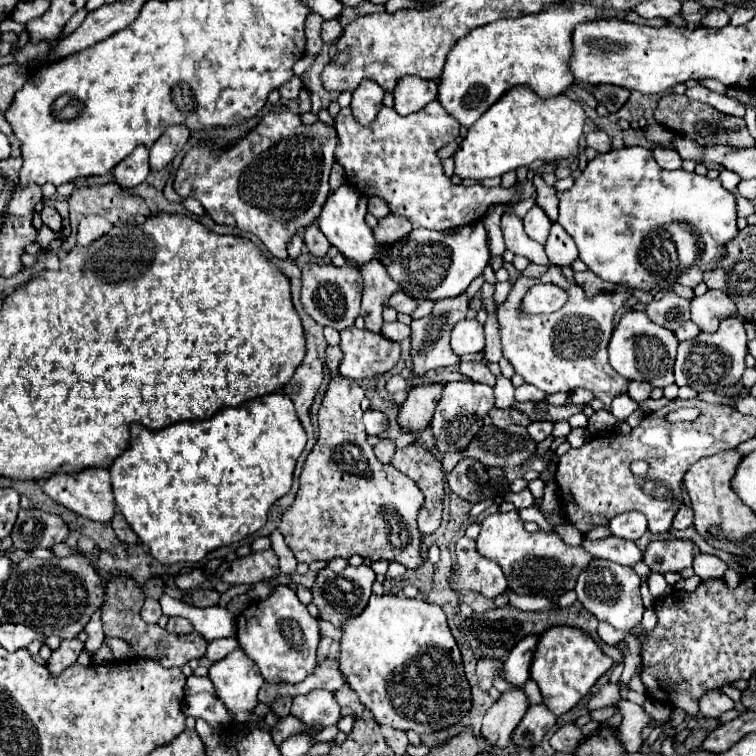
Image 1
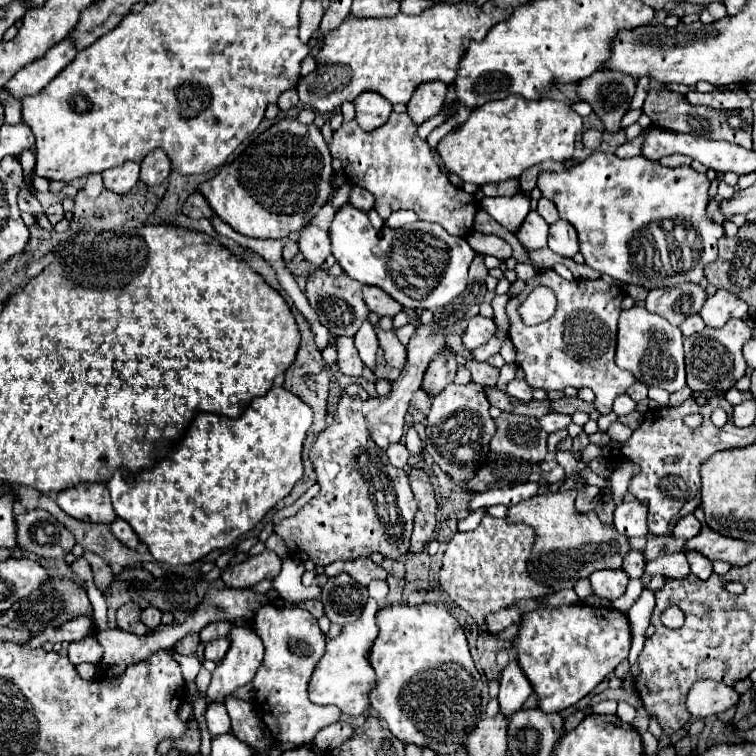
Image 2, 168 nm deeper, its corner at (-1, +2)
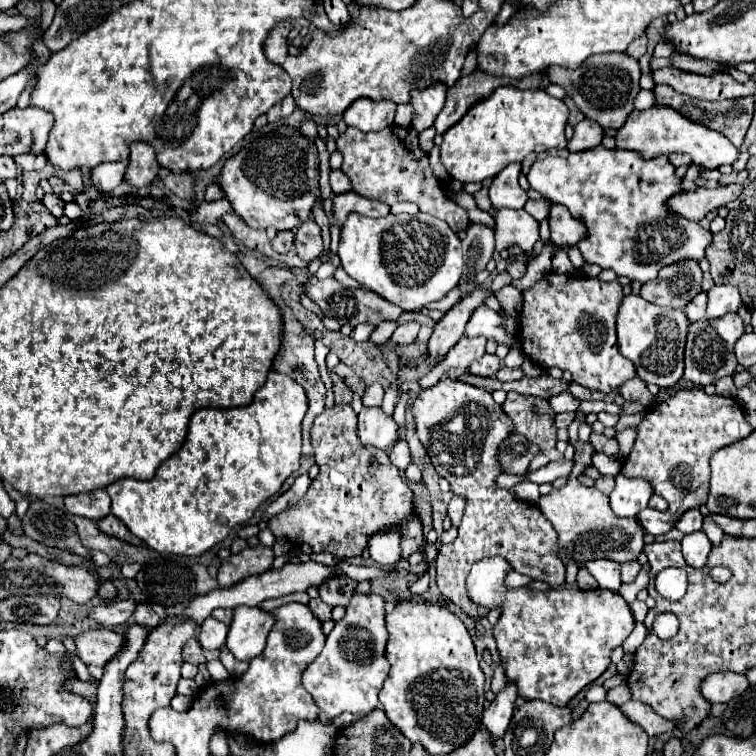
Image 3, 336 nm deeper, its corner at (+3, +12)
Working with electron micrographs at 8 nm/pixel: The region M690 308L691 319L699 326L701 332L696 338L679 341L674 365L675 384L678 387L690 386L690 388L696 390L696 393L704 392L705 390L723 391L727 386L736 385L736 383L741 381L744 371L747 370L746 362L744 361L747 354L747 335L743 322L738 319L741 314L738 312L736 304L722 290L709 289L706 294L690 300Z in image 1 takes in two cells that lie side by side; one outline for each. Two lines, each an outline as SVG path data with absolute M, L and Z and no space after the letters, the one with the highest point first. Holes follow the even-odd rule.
M709 289L706 294L690 300L691 319L701 332L716 332L725 318L740 318L736 304L722 290Z
M725 318L720 323L719 328L716 329L716 332L700 332L696 338L679 341L674 365L675 384L678 387L690 386L690 388L696 390L696 393L699 393L705 390L723 391L725 387L736 385L736 383L741 381L744 371L747 370L746 362L744 361L747 354L747 335L744 327L743 322L738 318Z

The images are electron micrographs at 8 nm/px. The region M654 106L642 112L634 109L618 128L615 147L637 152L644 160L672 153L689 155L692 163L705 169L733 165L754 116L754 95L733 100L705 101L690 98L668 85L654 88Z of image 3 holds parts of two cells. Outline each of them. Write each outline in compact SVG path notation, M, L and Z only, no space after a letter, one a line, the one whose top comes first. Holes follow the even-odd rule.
M658 84L654 88L655 101L654 104L660 107L670 107L681 113L682 116L689 118L692 122L721 132L722 136L730 140L730 143L739 148L743 144L745 135L754 116L754 95L733 100L722 101L705 101L690 98L685 94L681 94L673 90L668 85Z
M654 105L642 112L634 109L625 124L616 131L615 147L637 152L644 160L672 153L685 154L695 165L711 170L719 169L724 164L733 165L740 154L738 148L721 132L696 124L670 107Z

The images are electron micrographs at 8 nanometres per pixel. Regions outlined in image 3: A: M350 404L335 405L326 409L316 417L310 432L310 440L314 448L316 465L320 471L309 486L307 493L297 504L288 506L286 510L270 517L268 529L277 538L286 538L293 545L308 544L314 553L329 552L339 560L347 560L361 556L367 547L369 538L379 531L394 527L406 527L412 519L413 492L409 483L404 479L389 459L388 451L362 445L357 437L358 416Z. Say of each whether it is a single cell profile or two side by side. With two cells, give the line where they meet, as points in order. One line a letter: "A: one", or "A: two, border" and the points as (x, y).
A: one

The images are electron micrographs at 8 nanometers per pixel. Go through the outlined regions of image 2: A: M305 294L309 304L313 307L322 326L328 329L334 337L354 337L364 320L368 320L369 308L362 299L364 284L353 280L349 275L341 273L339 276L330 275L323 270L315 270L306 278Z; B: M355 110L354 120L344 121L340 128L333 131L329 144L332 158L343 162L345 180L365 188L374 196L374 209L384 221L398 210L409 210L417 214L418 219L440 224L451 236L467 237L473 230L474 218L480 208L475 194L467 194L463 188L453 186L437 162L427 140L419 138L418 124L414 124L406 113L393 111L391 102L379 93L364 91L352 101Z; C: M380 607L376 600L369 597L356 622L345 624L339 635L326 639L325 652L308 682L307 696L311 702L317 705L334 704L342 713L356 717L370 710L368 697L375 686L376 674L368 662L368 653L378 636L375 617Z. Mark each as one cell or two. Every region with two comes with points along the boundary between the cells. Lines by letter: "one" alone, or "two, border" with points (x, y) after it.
A: one
B: two, border (392, 110), (381, 125), (369, 131), (363, 129), (354, 120)
C: one

